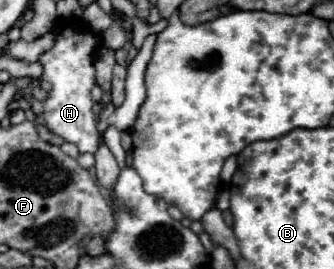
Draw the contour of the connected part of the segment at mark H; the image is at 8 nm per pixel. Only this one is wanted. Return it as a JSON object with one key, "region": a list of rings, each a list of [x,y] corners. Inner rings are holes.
{"region":[[[70,24],[56,36],[54,48],[40,56],[40,62],[44,66],[44,74],[40,80],[52,84],[52,92],[44,102],[46,126],[50,132],[62,136],[66,142],[76,144],[80,154],[84,152],[94,154],[98,148],[96,118],[92,114],[92,98],[90,98],[90,88],[96,82],[96,72],[92,64],[96,48],[98,48],[98,40],[92,30],[72,28]]]}

